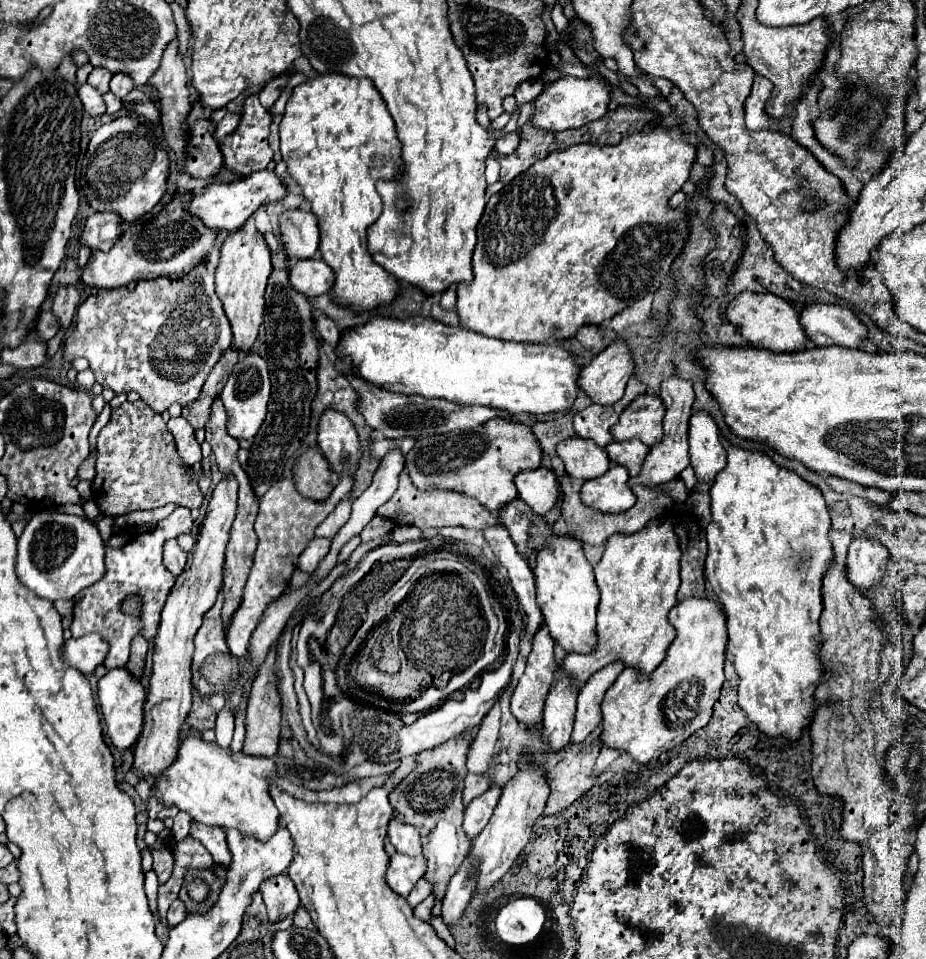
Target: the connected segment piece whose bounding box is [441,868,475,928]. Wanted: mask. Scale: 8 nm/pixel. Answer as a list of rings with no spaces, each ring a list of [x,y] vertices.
[[[459,868],[459,872],[455,872],[455,876],[449,880],[447,894],[443,898],[443,908],[441,908],[441,918],[449,928],[453,928],[461,920],[473,890],[475,884],[471,884],[471,880],[463,876],[463,868]]]

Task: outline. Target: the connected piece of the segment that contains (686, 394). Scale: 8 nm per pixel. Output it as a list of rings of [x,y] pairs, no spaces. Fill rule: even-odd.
[[[677,374],[663,380],[659,386],[659,398],[665,404],[665,418],[663,418],[663,440],[651,448],[643,470],[637,478],[631,478],[629,484],[663,484],[669,482],[673,478],[677,478],[681,474],[681,470],[689,464],[689,446],[687,446],[687,430],[689,430],[689,416],[691,416],[691,406],[695,402],[695,394],[693,394],[693,384],[679,378]]]

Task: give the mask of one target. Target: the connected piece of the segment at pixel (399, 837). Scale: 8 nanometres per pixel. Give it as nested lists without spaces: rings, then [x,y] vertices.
[[[395,816],[389,822],[389,840],[399,854],[407,854],[407,856],[421,854],[421,840],[417,828],[405,824],[401,816]]]

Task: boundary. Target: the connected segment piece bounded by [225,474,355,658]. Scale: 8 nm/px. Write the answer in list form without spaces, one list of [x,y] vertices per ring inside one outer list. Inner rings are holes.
[[[339,474],[337,484],[333,492],[327,496],[327,500],[311,500],[297,492],[293,480],[279,480],[275,486],[267,490],[267,494],[259,502],[259,516],[255,522],[255,532],[259,536],[257,552],[253,556],[253,566],[249,572],[249,578],[243,588],[243,600],[239,608],[235,610],[231,624],[227,628],[225,640],[233,656],[243,656],[247,652],[247,642],[251,638],[251,632],[259,624],[259,616],[265,610],[265,606],[275,600],[291,580],[291,574],[297,566],[299,552],[309,544],[309,540],[315,536],[315,528],[335,510],[335,506],[353,490],[353,476],[351,474]]]

